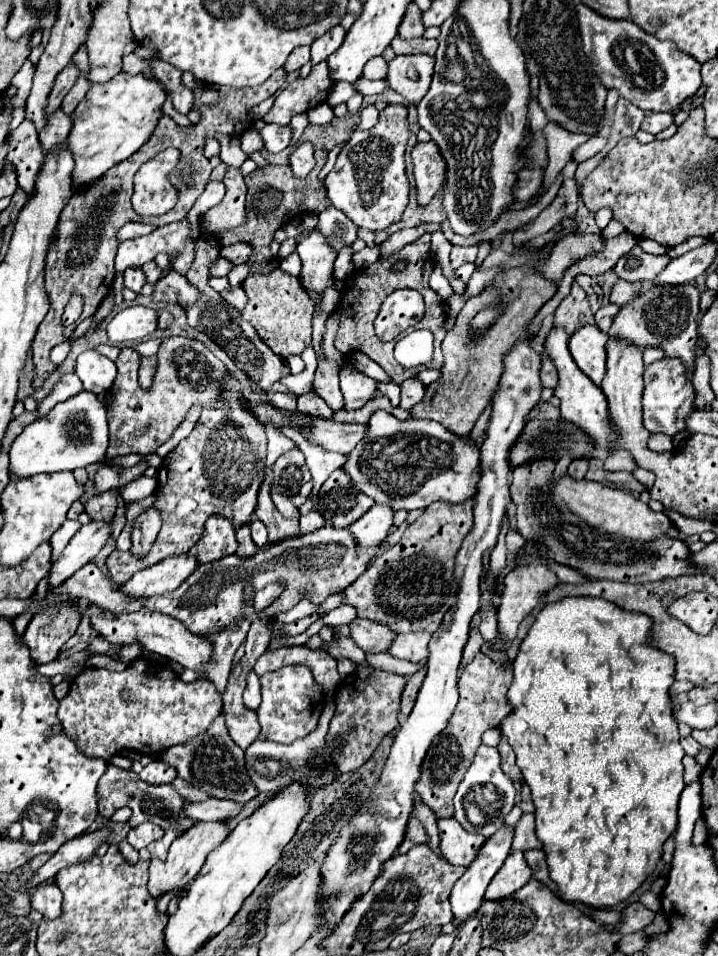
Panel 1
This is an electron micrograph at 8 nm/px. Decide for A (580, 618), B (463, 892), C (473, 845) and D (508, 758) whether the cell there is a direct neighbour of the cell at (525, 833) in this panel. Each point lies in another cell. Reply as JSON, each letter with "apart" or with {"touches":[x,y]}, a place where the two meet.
{"A":{"touches":[534,831]},"B":{"touches":[512,839]},"C":"apart","D":"apart"}

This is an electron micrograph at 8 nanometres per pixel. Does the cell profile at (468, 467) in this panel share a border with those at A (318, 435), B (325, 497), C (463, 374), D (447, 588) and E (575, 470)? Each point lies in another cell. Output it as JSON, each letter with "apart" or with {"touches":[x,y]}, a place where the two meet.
{"A":{"touches":[360,441]},"B":{"touches":[357,486]},"C":{"touches":[441,424]},"D":{"touches":[448,502]},"E":"apart"}

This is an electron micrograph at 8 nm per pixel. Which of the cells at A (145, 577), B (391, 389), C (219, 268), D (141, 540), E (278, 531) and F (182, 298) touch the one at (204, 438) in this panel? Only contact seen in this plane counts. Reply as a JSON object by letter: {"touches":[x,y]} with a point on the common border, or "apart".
{"A":{"touches":[153,564]},"B":"apart","C":"apart","D":{"touches":[156,537]},"E":{"touches":[257,495]},"F":"apart"}

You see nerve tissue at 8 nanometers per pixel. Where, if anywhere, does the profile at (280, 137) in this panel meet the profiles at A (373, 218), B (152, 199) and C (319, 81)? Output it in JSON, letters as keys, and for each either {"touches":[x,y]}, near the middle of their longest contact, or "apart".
{"A":"apart","B":"apart","C":{"touches":[277,123]}}

